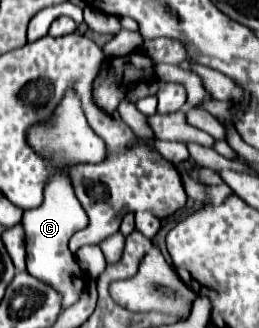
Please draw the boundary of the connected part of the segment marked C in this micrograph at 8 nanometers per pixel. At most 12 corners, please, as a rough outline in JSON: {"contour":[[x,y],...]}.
{"contour":[[64,173],[24,211],[26,267],[62,297],[86,289],[68,249],[88,215]]}

